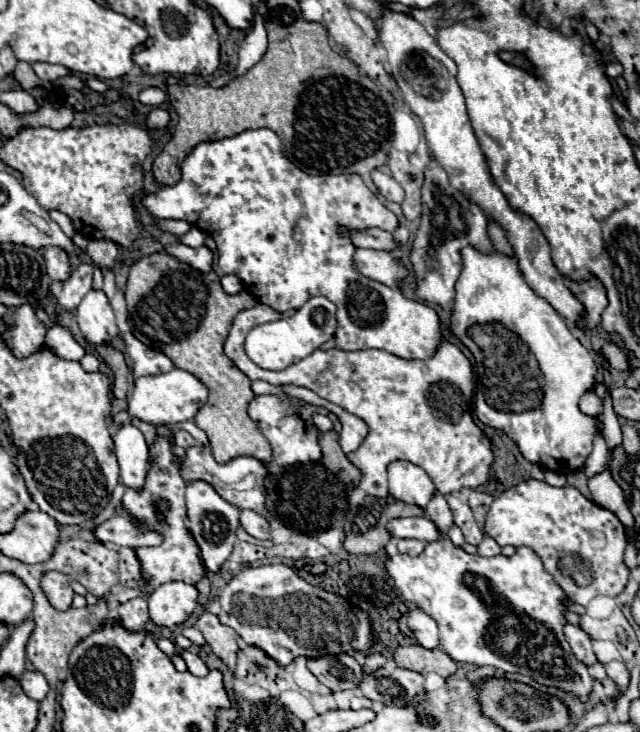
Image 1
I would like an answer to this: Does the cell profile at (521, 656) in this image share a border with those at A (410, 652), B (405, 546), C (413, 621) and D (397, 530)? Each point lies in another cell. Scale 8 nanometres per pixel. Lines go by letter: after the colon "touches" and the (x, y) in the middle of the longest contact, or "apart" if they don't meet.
A: touches (449, 655)
B: touches (412, 555)
C: touches (434, 621)
D: touches (436, 540)

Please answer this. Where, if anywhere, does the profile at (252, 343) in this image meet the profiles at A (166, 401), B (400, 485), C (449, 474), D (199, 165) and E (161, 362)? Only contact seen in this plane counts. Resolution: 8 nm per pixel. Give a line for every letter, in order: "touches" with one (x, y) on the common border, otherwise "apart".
A: apart
B: apart
C: touches (265, 367)
D: touches (330, 301)
E: apart

